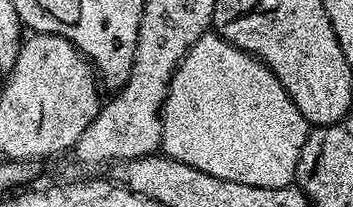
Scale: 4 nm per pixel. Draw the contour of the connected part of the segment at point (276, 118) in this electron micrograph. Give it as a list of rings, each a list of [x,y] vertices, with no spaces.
[[[215,32],[203,34],[181,60],[168,85],[162,117],[162,150],[167,157],[222,180],[262,188],[293,185],[298,156],[310,129],[310,124],[302,112],[298,112],[294,100],[290,100],[286,88],[282,88],[278,76],[270,72],[268,65],[248,51],[239,50]]]

